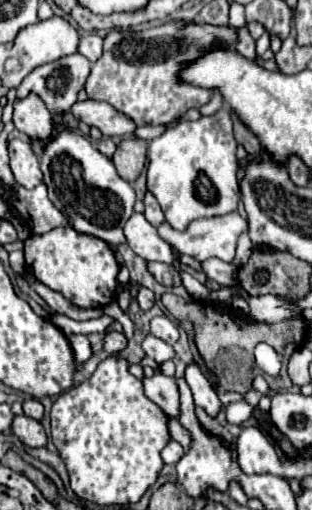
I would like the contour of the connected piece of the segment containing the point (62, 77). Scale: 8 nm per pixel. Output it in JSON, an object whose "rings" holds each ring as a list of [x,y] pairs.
{"rings":[[[75,52],[71,56],[63,56],[45,66],[37,66],[37,70],[33,70],[29,76],[25,76],[21,86],[17,88],[17,98],[25,98],[29,92],[35,92],[47,104],[47,108],[51,112],[65,112],[77,102],[77,94],[85,86],[89,70],[91,70],[91,62],[79,52]]]}

